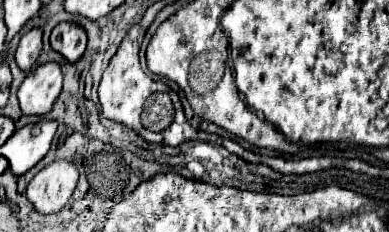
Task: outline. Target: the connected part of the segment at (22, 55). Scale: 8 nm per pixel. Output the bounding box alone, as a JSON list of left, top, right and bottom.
[16,29,42,71]

